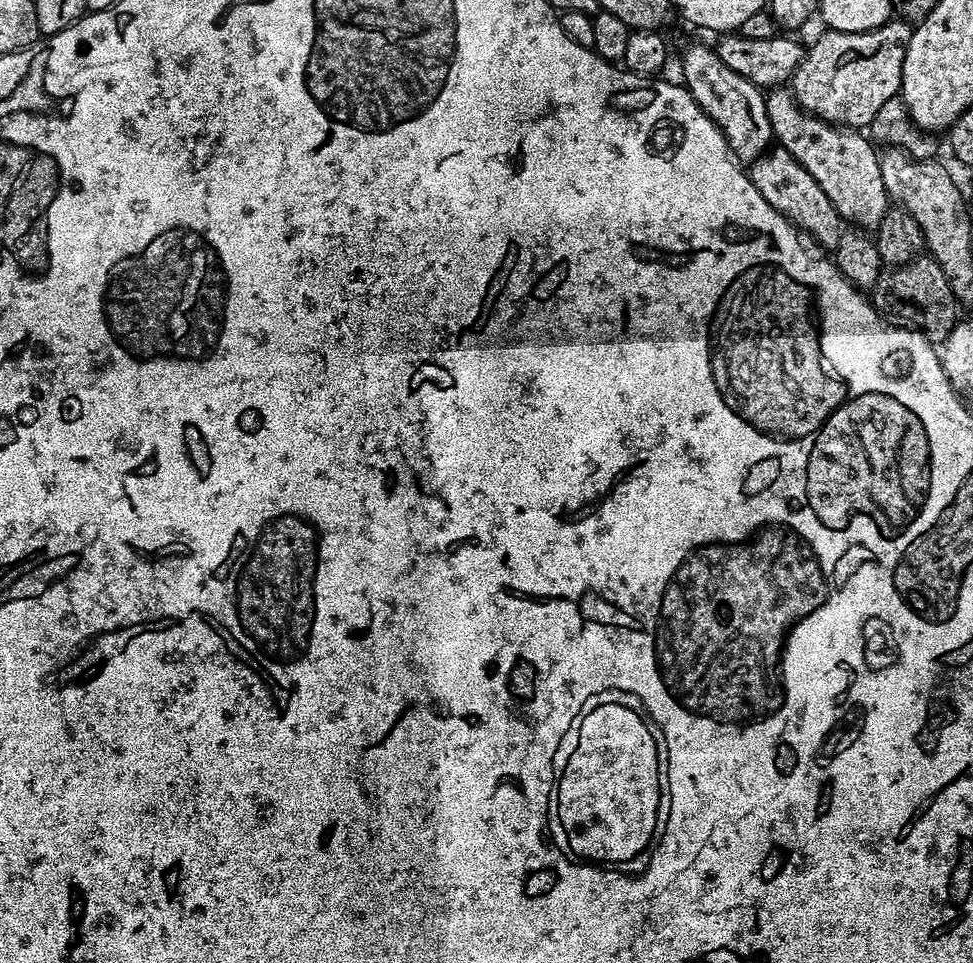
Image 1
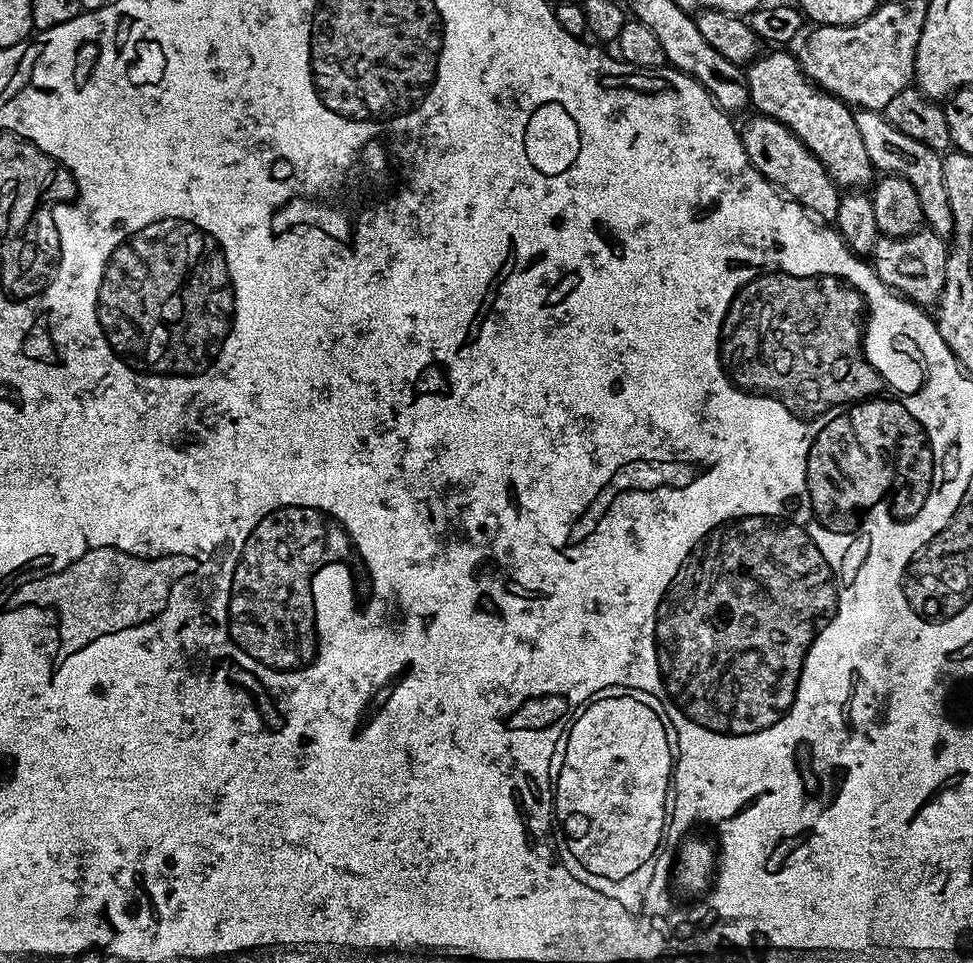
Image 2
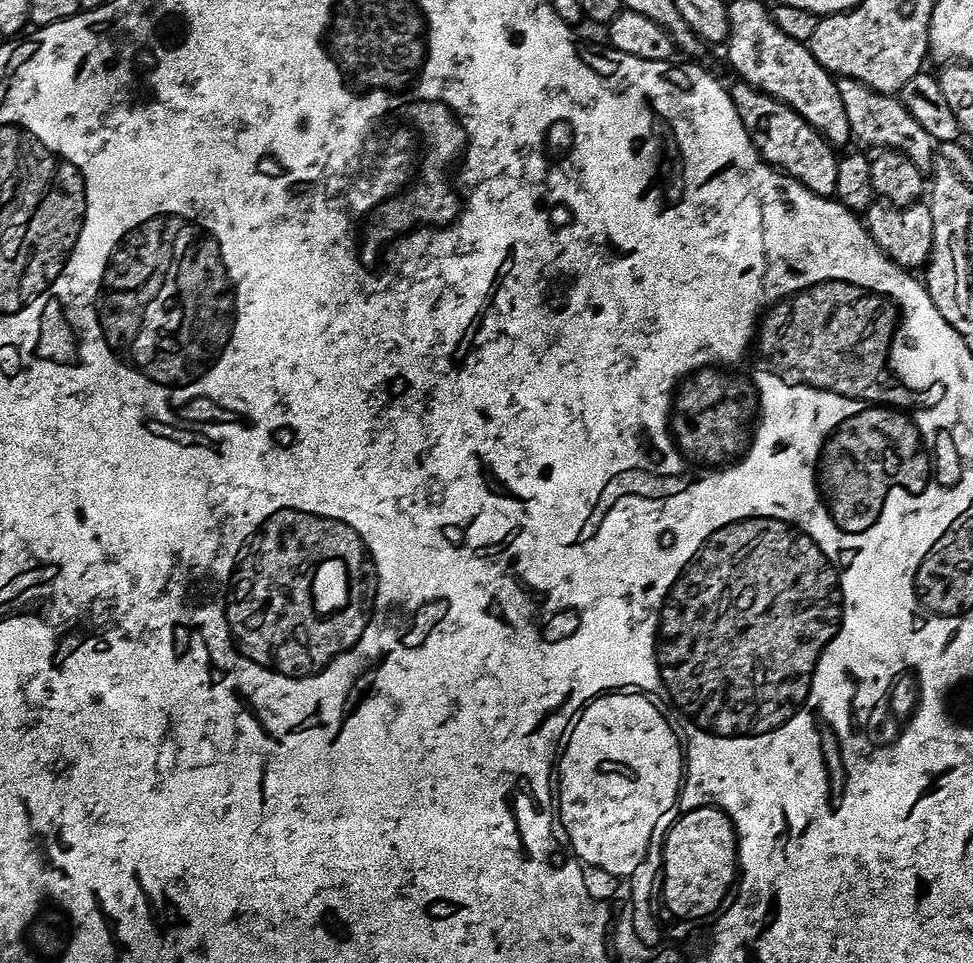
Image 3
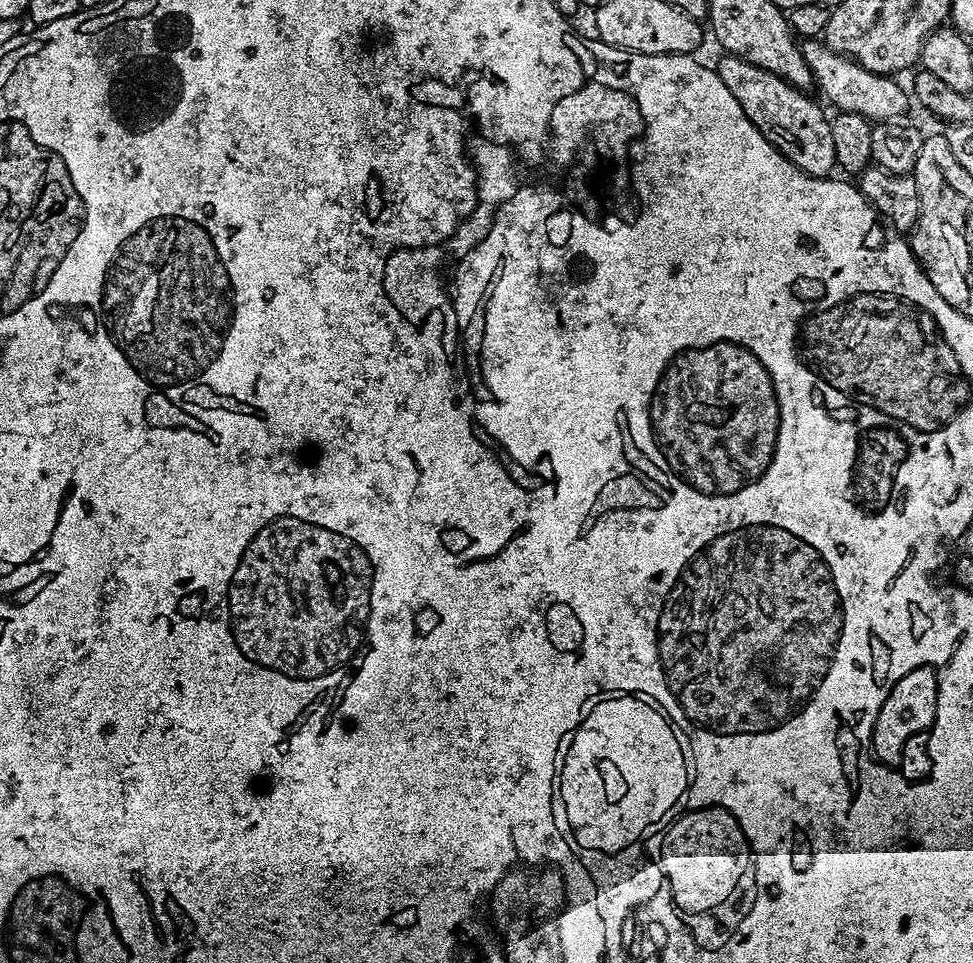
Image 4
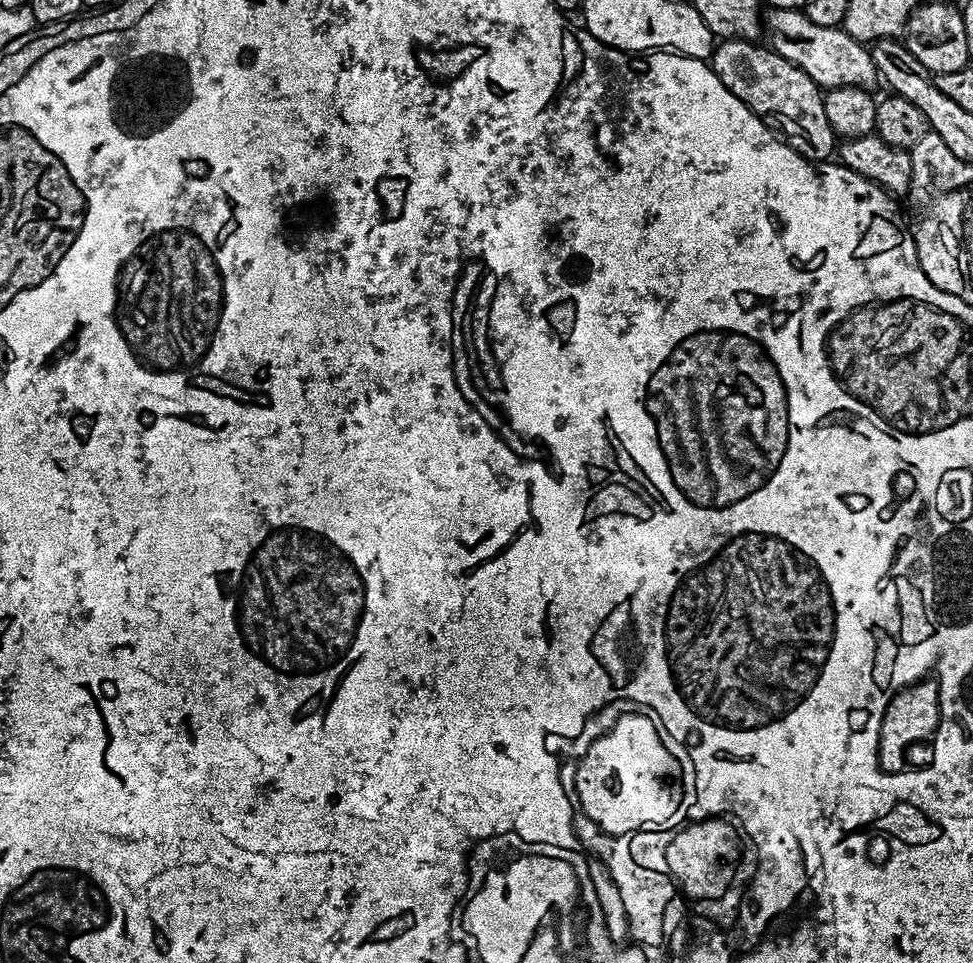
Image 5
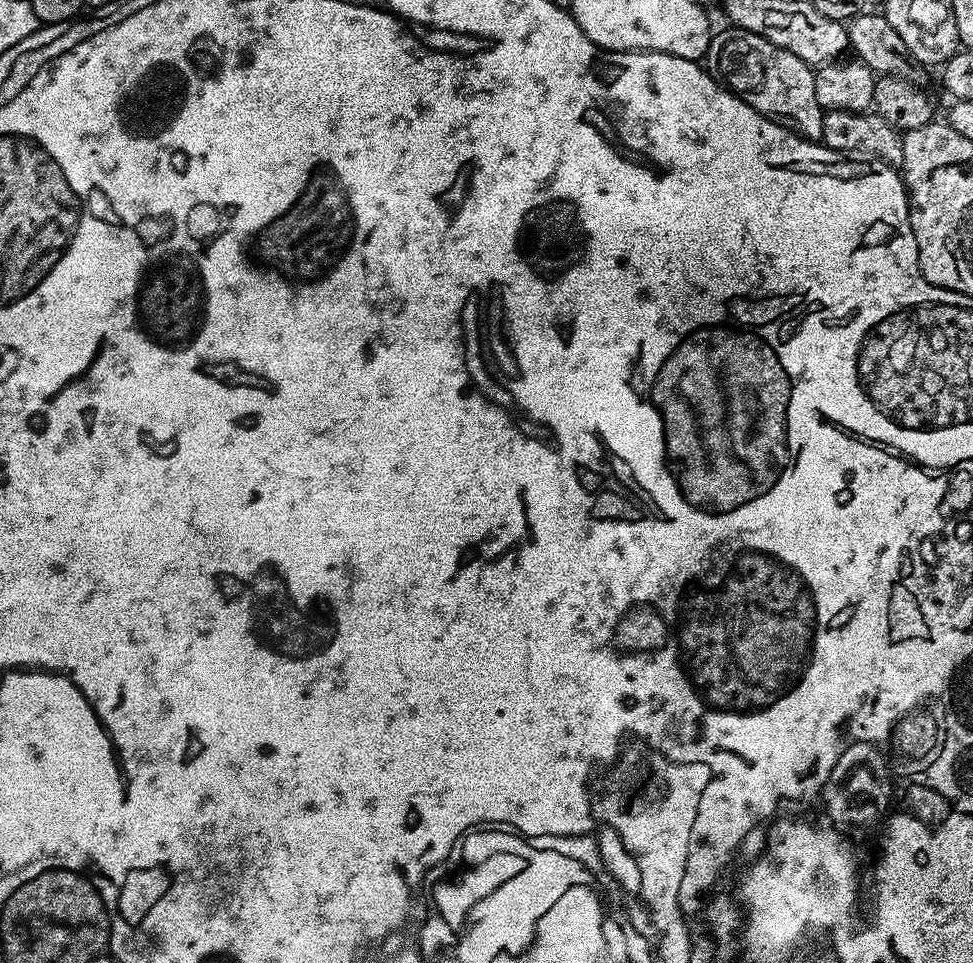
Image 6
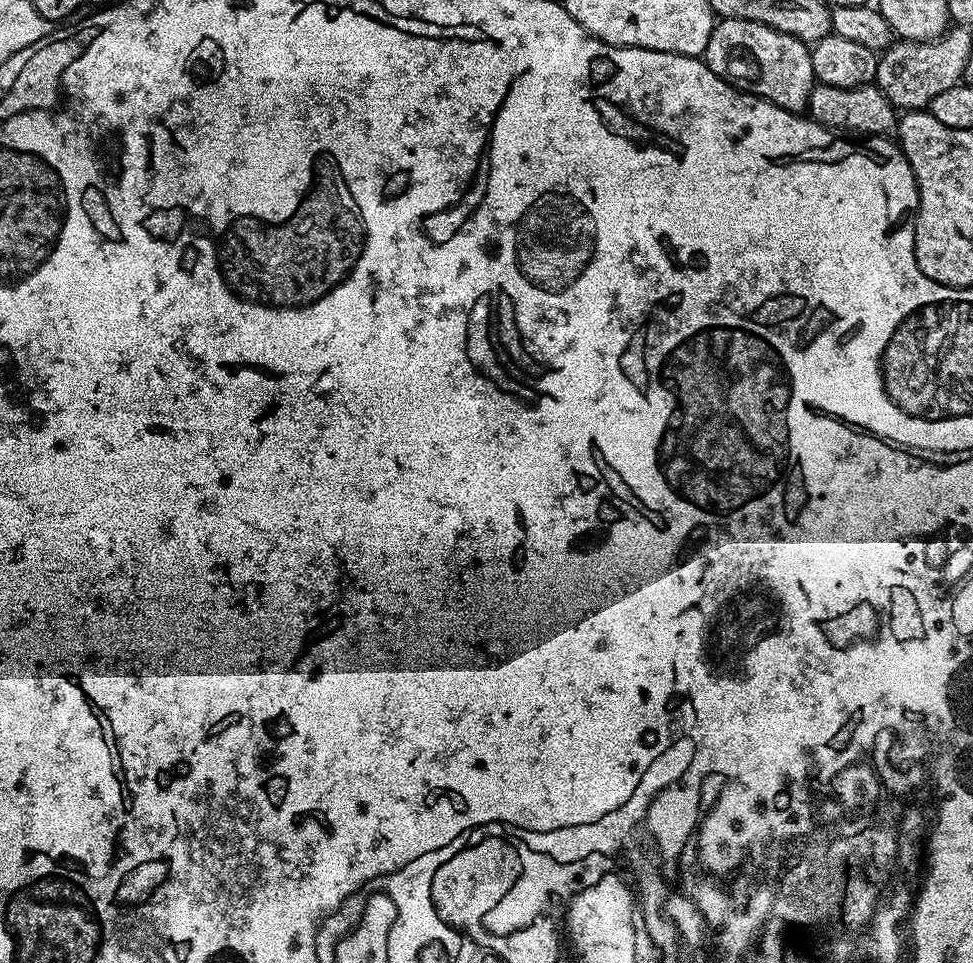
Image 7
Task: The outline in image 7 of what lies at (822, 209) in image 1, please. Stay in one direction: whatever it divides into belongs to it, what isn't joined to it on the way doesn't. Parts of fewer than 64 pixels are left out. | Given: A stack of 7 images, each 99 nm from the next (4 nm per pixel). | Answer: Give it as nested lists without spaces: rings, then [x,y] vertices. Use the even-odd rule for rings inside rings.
[[[720,20],[713,27],[710,42],[706,42],[702,59],[718,78],[731,81],[740,91],[751,92],[791,112],[803,113],[807,109],[808,99],[817,83],[812,69],[811,47],[757,20]]]

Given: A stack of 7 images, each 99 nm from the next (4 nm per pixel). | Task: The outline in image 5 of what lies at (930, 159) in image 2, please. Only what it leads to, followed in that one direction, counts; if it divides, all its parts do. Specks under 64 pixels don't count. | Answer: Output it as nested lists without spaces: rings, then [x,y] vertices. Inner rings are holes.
[[[772,8],[763,13],[762,28],[766,33],[766,40],[768,36],[767,43],[772,51],[789,60],[794,66],[801,68],[822,90],[830,88],[863,88],[868,90],[873,87],[872,83],[877,83],[878,73],[871,51],[859,40],[850,38],[850,34],[846,34],[843,27],[818,26],[817,23],[810,22],[806,14],[798,8]]]

